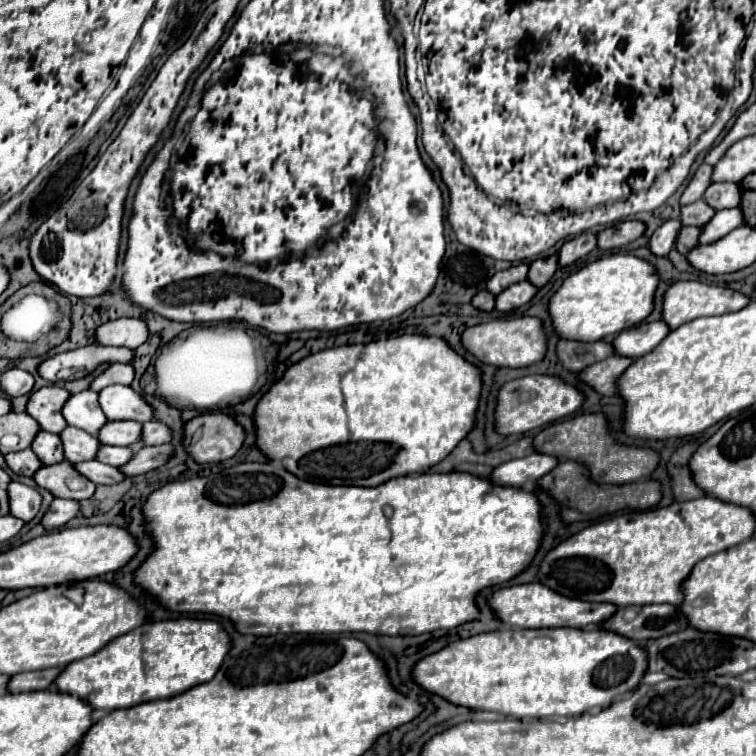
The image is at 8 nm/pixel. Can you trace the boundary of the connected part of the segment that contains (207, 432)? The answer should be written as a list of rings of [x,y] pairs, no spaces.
[[[201,413],[183,427],[183,447],[195,463],[221,463],[243,445],[245,433],[229,415]]]

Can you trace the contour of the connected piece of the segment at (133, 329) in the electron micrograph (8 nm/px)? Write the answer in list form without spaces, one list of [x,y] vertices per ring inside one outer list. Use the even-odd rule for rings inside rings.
[[[115,319],[103,323],[95,331],[95,341],[99,345],[137,349],[147,341],[147,325],[143,319]]]

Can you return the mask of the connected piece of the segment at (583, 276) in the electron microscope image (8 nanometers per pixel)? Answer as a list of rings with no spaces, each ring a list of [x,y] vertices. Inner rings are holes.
[[[615,253],[615,255],[607,255],[603,259],[597,259],[589,265],[585,265],[583,269],[579,269],[577,273],[569,275],[563,281],[563,285],[555,291],[555,295],[551,297],[549,315],[551,315],[553,329],[559,335],[559,339],[585,341],[585,343],[617,335],[623,329],[629,329],[629,327],[641,323],[653,311],[653,295],[655,295],[657,283],[659,283],[659,277],[657,277],[655,267],[633,255]]]

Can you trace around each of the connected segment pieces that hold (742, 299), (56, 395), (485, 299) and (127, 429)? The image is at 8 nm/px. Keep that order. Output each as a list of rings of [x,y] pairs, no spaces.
[[[679,281],[675,285],[671,285],[667,289],[667,293],[663,295],[663,315],[661,319],[669,325],[669,329],[677,329],[679,325],[699,319],[699,317],[707,317],[707,315],[725,315],[725,313],[733,313],[743,309],[749,303],[749,299],[737,291],[731,289],[723,289],[717,285],[705,285],[701,281]]]
[[[47,385],[31,393],[27,401],[27,413],[39,423],[43,431],[61,433],[67,427],[67,421],[61,415],[63,403],[69,399],[69,393],[59,385]]]
[[[479,291],[479,293],[473,297],[473,307],[481,309],[481,311],[493,311],[493,307],[495,307],[495,297],[493,297],[489,291]]]
[[[107,421],[99,433],[97,439],[105,445],[125,445],[131,447],[139,441],[141,425],[137,421]]]

